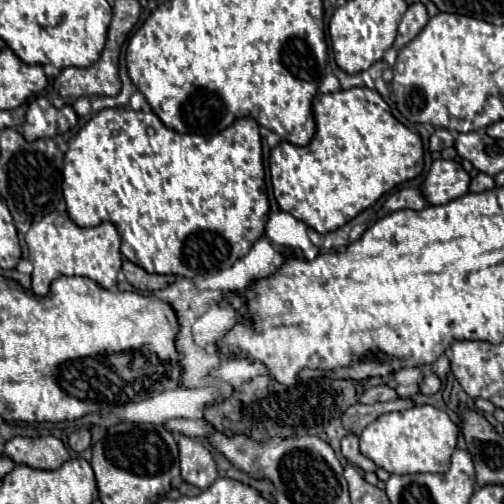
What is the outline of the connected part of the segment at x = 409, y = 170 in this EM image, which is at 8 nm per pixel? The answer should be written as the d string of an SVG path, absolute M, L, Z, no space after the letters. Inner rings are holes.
M356 86L332 94L316 94L312 100L312 110L316 118L316 134L310 140L310 144L294 146L290 142L280 142L270 152L270 176L274 198L280 210L292 214L308 228L320 234L332 232L356 218L362 210L370 208L382 194L386 194L400 182L416 178L422 172L424 150L420 136L408 130L392 116L390 106L382 100L382 96L376 90Z

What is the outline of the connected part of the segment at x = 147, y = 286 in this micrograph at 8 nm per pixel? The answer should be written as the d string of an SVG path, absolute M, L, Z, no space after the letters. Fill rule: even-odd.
M124 258L124 264L122 264L122 272L126 274L126 280L134 286L134 288L140 288L140 290L158 290L158 288L166 288L172 278L170 276L158 276L158 274L148 274L144 268L132 264L130 260Z

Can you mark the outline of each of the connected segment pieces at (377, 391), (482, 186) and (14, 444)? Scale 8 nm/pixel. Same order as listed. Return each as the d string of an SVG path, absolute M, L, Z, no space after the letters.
M380 384L380 386L372 386L368 388L362 396L360 396L360 402L362 404L374 404L374 402L386 402L386 400L396 400L398 394L388 388L386 384Z
M478 174L476 178L472 178L470 182L470 192L484 192L494 188L494 178L488 174Z
M54 436L42 438L12 438L4 450L16 464L28 464L38 470L56 470L66 460L70 460L68 446Z

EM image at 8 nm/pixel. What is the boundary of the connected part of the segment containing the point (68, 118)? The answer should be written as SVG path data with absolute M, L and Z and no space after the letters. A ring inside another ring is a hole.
M38 96L28 106L22 134L28 142L34 142L38 138L63 134L77 122L78 116L71 106L56 109L46 97Z

